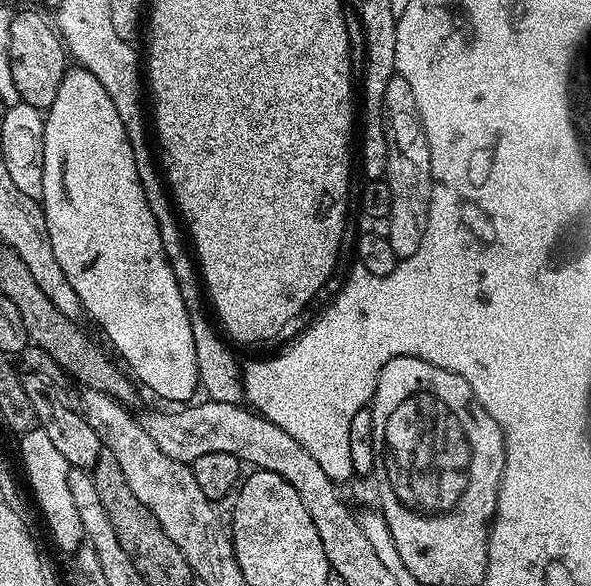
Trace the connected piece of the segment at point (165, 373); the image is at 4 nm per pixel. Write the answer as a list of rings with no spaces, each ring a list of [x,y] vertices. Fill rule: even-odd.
[[[82,68],[68,69],[63,76],[61,88],[57,88],[57,100],[53,100],[50,110],[45,114],[41,205],[49,232],[49,244],[53,244],[53,256],[57,256],[57,264],[61,264],[61,272],[65,272],[65,280],[73,284],[73,292],[77,292],[83,305],[83,314],[91,317],[103,329],[104,336],[111,341],[110,349],[112,351],[115,349],[123,357],[122,365],[140,383],[143,381],[157,397],[164,398],[167,402],[175,402],[171,404],[190,403],[196,397],[195,390],[197,394],[200,385],[197,372],[197,348],[193,348],[193,328],[189,328],[189,312],[185,312],[185,300],[181,300],[181,288],[177,288],[177,276],[173,276],[173,268],[165,256],[165,248],[157,232],[157,220],[149,208],[149,200],[145,200],[145,192],[137,176],[137,160],[133,160],[133,148],[125,132],[125,124],[121,124],[121,116],[117,116],[117,108],[113,108],[113,100],[109,100],[109,92],[101,88],[101,80],[97,80],[97,76],[93,76],[88,70]]]

